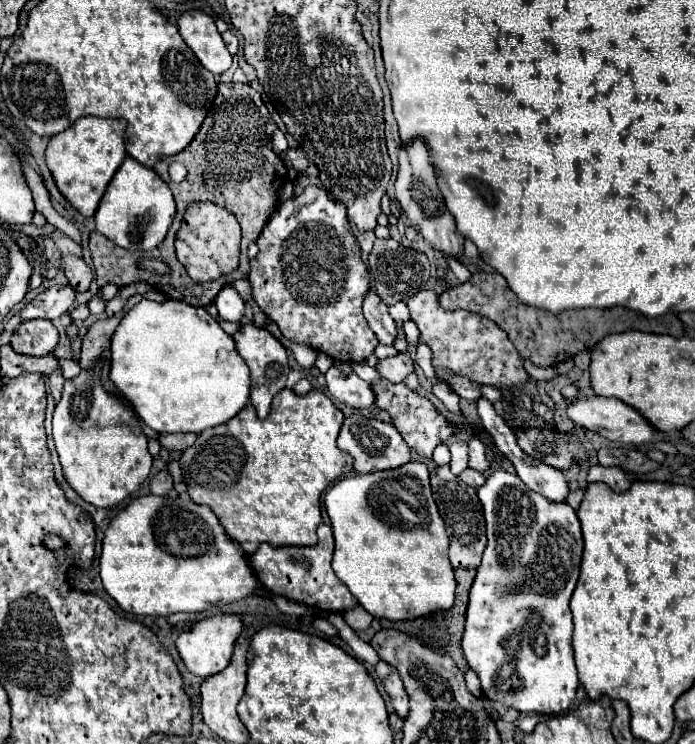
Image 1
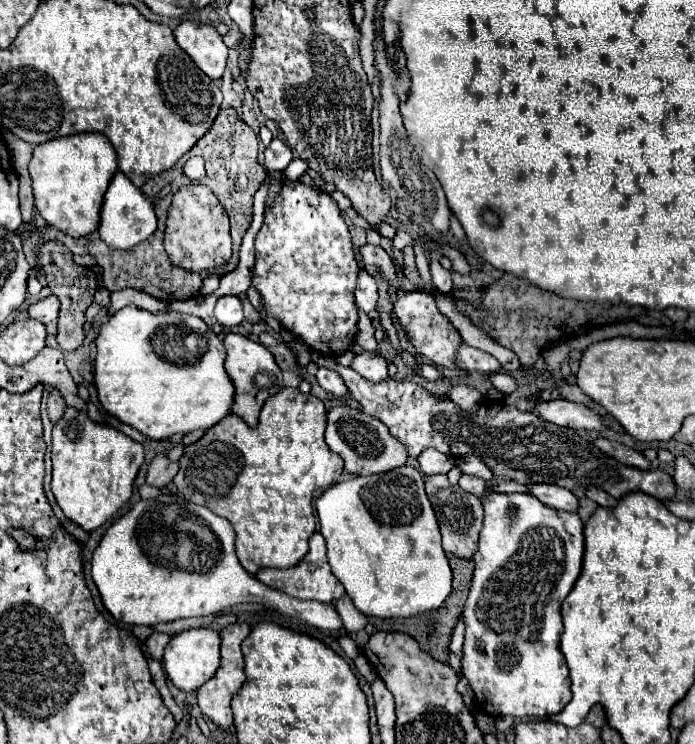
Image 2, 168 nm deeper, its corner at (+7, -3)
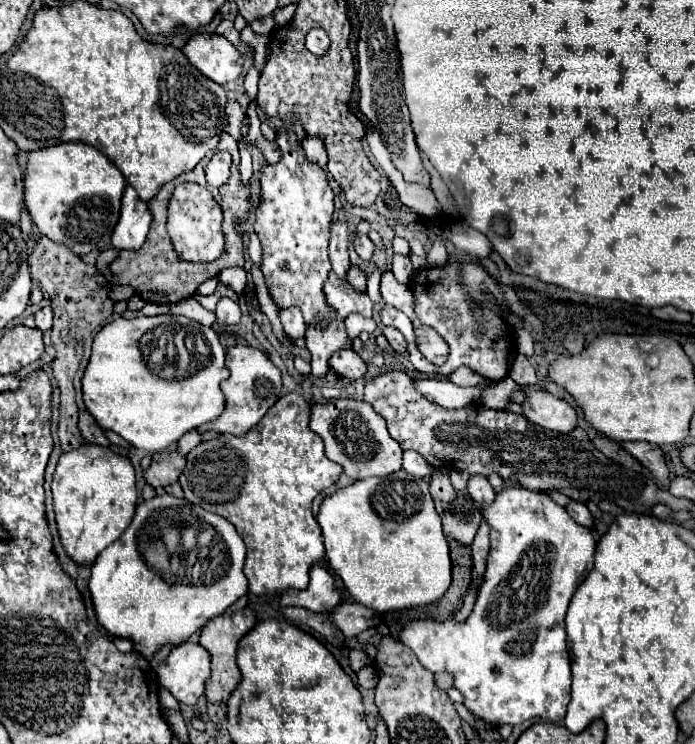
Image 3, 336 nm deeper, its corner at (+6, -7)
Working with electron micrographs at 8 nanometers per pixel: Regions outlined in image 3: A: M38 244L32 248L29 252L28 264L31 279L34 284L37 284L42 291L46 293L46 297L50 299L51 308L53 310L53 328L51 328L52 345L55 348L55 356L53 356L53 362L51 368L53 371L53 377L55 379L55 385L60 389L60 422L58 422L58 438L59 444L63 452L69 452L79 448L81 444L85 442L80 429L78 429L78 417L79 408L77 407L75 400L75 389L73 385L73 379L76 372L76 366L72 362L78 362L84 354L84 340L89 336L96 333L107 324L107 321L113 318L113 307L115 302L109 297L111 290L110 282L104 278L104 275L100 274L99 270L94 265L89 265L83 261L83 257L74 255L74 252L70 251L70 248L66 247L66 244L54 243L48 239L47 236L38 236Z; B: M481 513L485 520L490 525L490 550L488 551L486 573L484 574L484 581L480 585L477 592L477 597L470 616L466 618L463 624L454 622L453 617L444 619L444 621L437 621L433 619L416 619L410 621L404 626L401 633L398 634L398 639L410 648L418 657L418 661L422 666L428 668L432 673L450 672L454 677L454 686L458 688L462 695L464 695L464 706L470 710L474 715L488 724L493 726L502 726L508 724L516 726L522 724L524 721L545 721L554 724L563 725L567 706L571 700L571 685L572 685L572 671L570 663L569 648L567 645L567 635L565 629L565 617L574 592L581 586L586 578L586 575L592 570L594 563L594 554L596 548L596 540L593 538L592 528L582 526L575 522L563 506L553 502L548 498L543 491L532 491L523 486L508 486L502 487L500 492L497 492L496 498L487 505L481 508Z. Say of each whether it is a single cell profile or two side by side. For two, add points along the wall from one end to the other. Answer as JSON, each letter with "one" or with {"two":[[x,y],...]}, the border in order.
{"A":"one","B":"one"}

